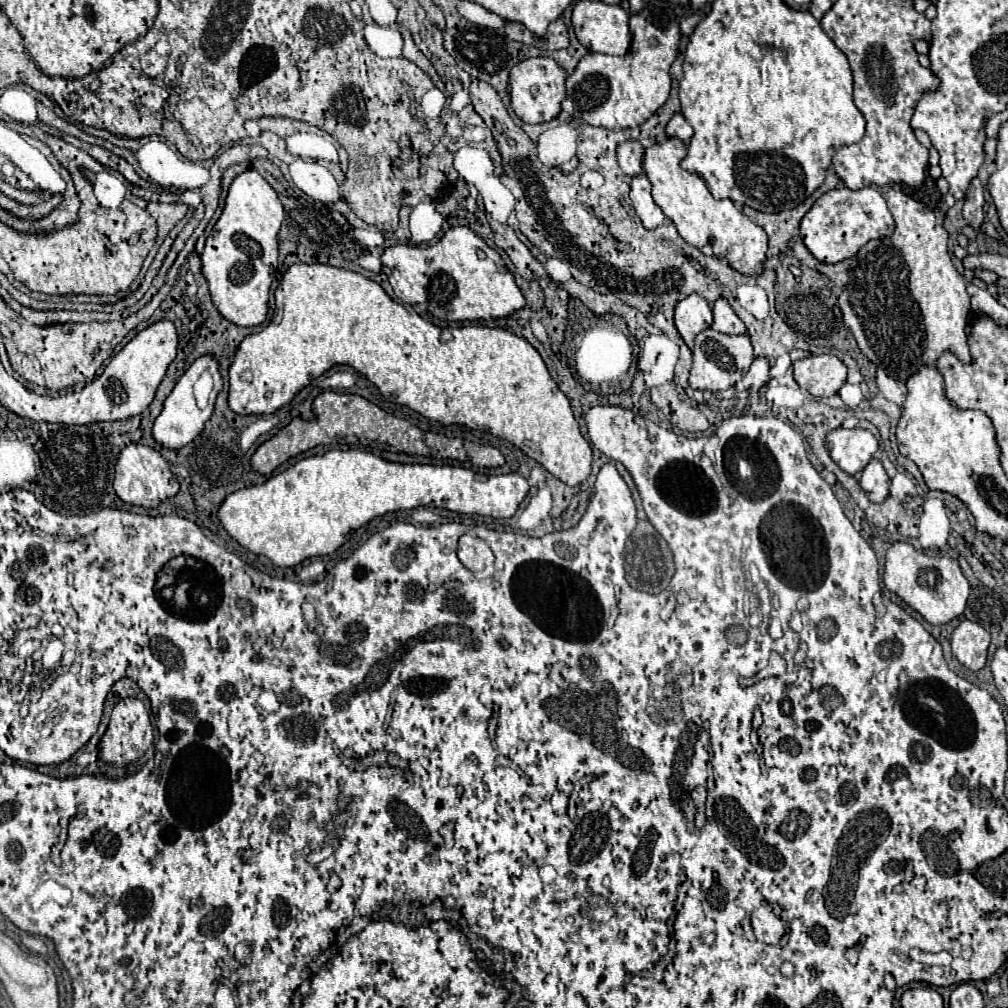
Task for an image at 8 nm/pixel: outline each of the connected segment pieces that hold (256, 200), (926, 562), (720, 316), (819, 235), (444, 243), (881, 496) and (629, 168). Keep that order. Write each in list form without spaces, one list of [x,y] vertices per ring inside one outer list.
[[[244,171],[232,181],[222,215],[202,251],[202,275],[208,281],[214,307],[238,327],[260,325],[266,319],[268,291],[278,265],[278,231],[282,221],[284,207],[258,171]]]
[[[894,543],[888,549],[884,585],[932,625],[946,625],[958,615],[962,615],[970,593],[970,585],[962,575],[960,565],[952,557],[930,557],[926,553],[918,553],[910,543]]]
[[[718,299],[714,303],[712,311],[714,311],[712,327],[718,333],[726,333],[726,335],[744,335],[746,333],[744,323],[738,319],[738,315],[734,313],[734,309],[730,307],[730,303],[726,299]]]
[[[848,187],[824,193],[800,221],[800,237],[806,249],[820,263],[840,263],[854,257],[870,239],[888,237],[894,233],[894,219],[886,207],[884,197],[874,187],[852,191]]]
[[[452,227],[430,247],[396,245],[382,255],[394,295],[408,305],[426,305],[428,311],[444,321],[488,321],[508,317],[526,305],[524,295],[514,283],[502,257],[490,249],[468,227]]]
[[[872,459],[868,467],[860,473],[860,487],[866,491],[872,503],[882,503],[888,497],[888,485],[890,477],[886,475],[882,463],[878,459]]]
[[[626,141],[618,147],[618,163],[628,177],[636,177],[638,173],[642,173],[642,157],[644,147],[640,145],[640,141]]]

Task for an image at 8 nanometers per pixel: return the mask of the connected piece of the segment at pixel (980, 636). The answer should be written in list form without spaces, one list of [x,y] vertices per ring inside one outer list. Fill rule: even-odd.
[[[962,621],[954,633],[952,633],[952,653],[954,657],[970,671],[980,671],[986,663],[988,645],[990,645],[990,633],[974,623],[974,621]]]

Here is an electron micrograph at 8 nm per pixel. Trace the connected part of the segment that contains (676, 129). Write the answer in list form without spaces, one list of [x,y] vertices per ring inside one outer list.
[[[678,113],[670,119],[670,123],[666,127],[666,137],[678,137],[680,141],[684,141],[684,145],[688,145],[692,135],[694,135],[694,131],[682,113]]]

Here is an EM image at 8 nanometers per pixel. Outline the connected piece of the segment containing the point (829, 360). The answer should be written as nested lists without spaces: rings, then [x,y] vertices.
[[[810,355],[794,361],[794,379],[812,397],[828,397],[844,385],[846,365],[834,355]]]

